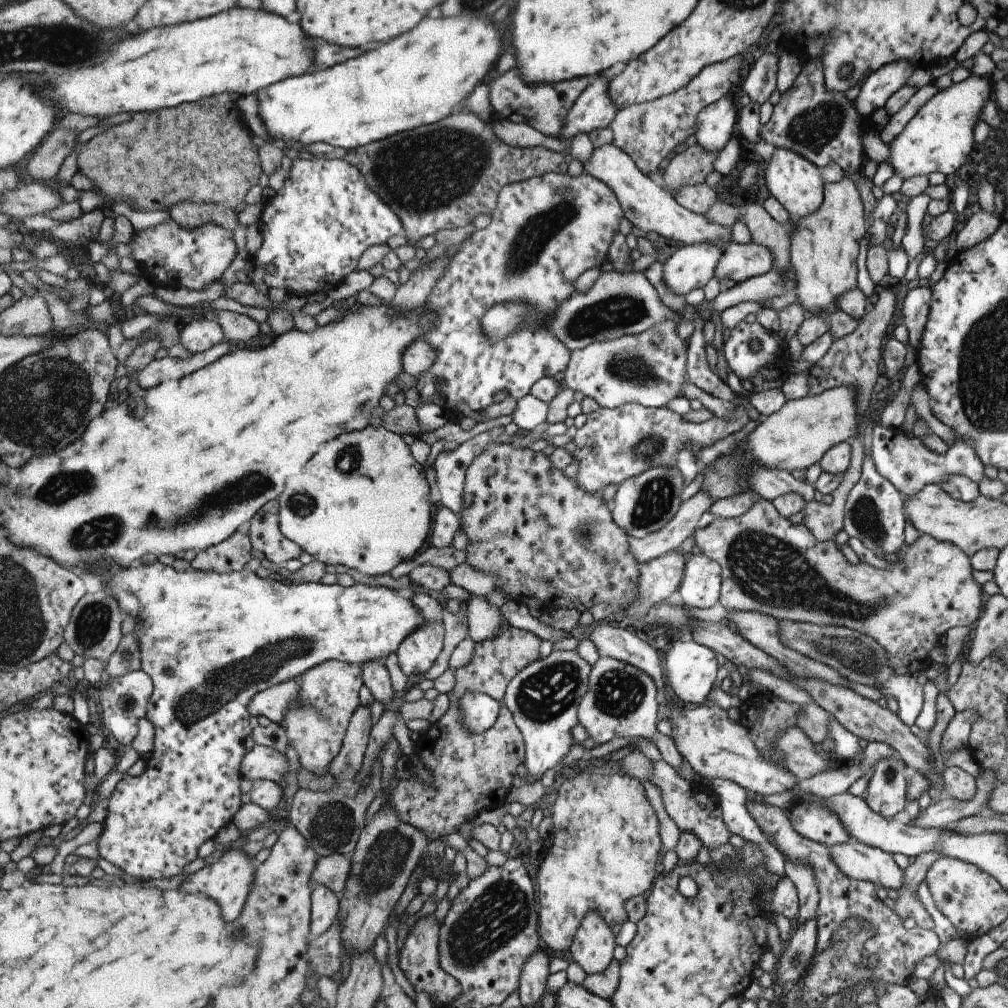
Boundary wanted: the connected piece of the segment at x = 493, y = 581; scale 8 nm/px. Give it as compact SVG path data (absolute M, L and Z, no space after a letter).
M461 564L457 566L453 572L453 584L455 586L461 586L463 590L467 590L471 596L481 596L485 598L487 594L493 594L497 592L497 584L499 584L499 578L493 576L493 574L485 574L485 572L479 572L475 566L471 564Z

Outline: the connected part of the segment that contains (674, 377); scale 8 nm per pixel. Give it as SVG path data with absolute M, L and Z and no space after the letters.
M663 322L663 324L651 326L649 330L645 330L643 334L637 334L637 336L623 336L623 338L619 338L619 340L613 340L613 342L593 342L591 346L583 348L583 350L575 350L573 356L569 358L569 366L567 366L565 372L563 372L563 380L559 380L559 382L563 382L565 388L579 390L583 396L593 398L593 400L599 404L599 408L611 408L611 410L613 410L613 408L619 408L619 406L623 406L623 404L641 404L641 406L647 406L647 408L661 408L661 406L665 406L671 398L683 396L683 384L687 384L687 348L683 346L683 340L677 336L675 328L677 328L675 322Z

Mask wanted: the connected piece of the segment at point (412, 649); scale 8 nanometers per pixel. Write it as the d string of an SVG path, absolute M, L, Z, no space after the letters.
M417 594L411 596L411 600L417 608L421 608L425 624L417 632L409 634L409 638L405 638L397 652L399 666L407 678L429 674L441 658L447 640L447 610L441 608L441 604L431 594Z

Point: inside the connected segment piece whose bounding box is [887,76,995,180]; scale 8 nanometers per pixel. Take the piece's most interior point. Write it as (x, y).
(938, 139)

